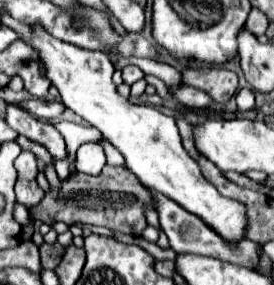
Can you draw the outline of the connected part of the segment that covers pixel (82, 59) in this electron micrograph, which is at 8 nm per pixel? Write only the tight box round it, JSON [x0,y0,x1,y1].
[25,24,245,240]

